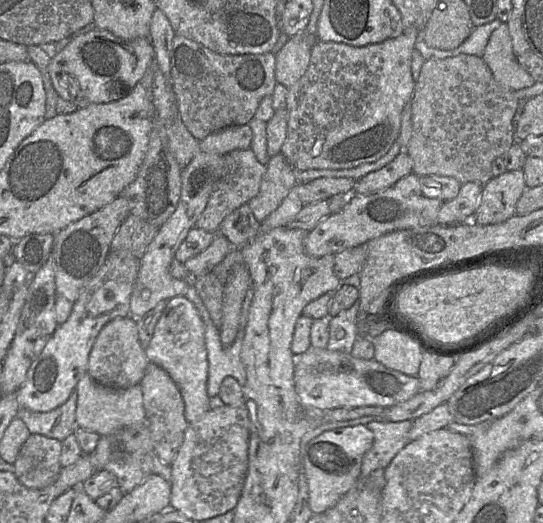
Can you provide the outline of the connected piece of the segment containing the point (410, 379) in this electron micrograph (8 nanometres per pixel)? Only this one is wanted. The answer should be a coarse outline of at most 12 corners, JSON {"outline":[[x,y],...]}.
{"outline":[[313,346],[295,355],[305,409],[389,407],[417,376]]}

